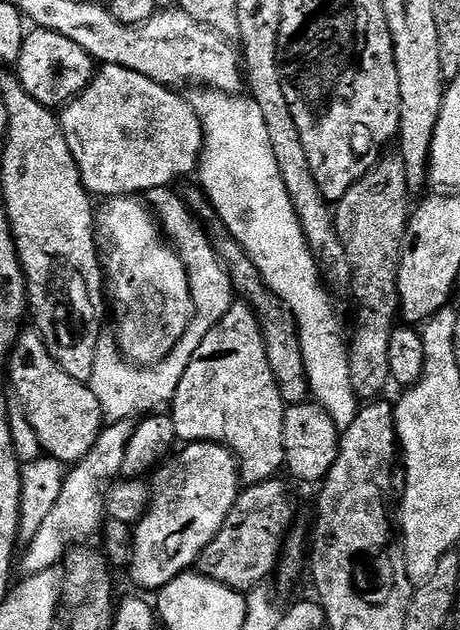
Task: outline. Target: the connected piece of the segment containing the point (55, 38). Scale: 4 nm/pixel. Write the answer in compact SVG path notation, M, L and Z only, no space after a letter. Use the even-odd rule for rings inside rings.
M35 28L24 37L17 63L19 82L33 100L45 106L50 108L66 106L90 84L96 73L95 59L85 52L85 48L81 48L81 44L73 44L69 36Z

